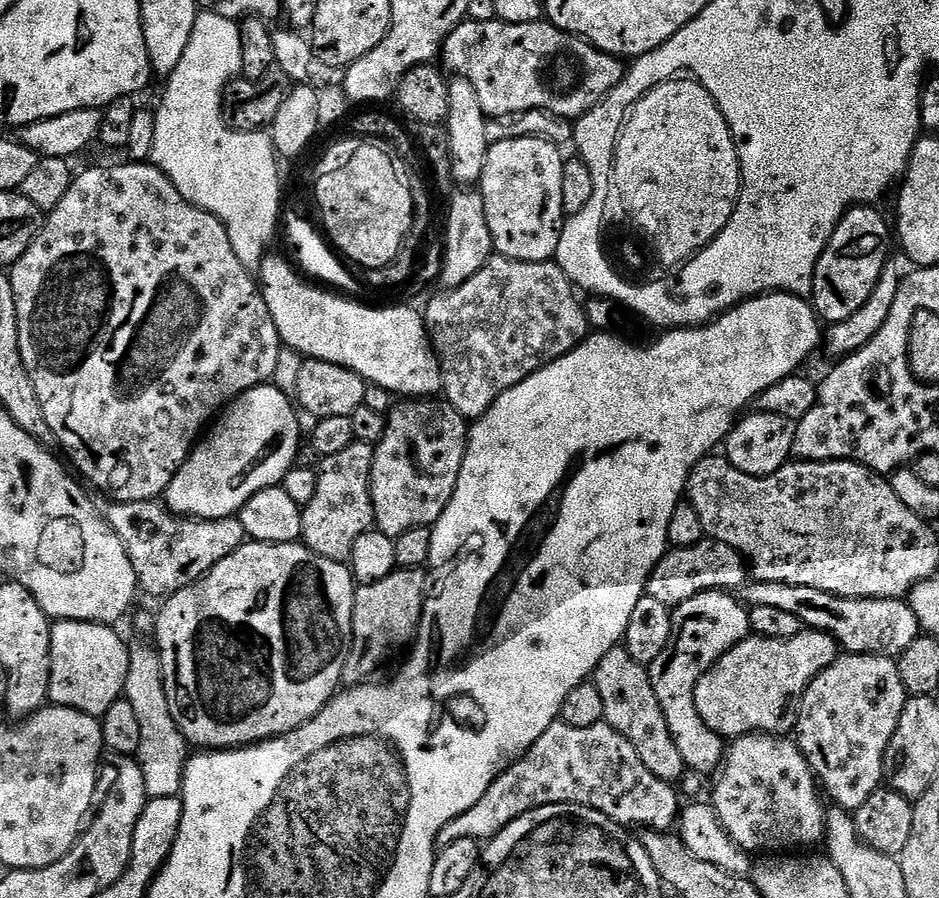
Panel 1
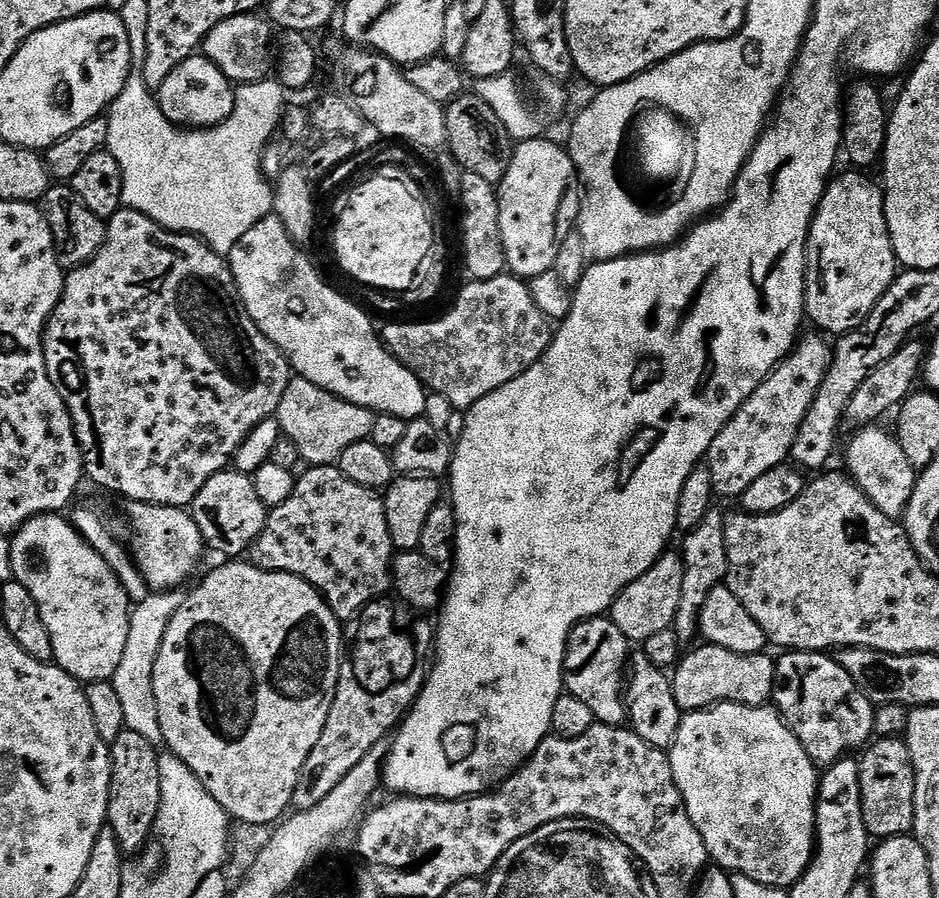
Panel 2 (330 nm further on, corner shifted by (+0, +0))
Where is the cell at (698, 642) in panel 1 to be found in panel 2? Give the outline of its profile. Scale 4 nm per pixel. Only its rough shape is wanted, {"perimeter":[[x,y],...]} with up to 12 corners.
{"perimeter":[[725,513],[683,537],[675,630],[697,639],[710,590],[728,578]]}

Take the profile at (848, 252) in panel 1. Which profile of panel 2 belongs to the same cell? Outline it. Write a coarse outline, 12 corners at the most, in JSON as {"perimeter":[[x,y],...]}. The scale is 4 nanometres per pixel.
{"perimeter":[[829,180],[808,231],[807,319],[860,328],[898,275],[883,187]]}

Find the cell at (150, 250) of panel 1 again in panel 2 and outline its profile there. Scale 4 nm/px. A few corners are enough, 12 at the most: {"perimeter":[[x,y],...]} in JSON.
{"perimeter":[[121,207],[44,331],[87,479],[188,508],[293,370]]}

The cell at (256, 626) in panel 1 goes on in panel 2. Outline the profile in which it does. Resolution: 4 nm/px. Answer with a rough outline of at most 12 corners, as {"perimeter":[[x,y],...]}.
{"perimeter":[[224,562],[170,618],[167,751],[239,823],[292,808],[342,621]]}

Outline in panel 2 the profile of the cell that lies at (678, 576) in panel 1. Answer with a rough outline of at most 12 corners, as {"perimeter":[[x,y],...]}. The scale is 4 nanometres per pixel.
{"perimeter":[[665,551],[612,604],[630,642],[673,627],[684,558]]}

